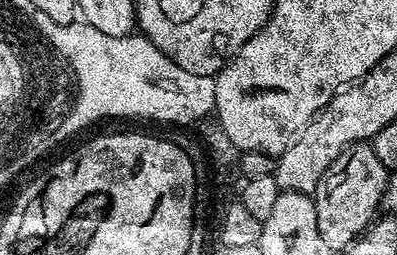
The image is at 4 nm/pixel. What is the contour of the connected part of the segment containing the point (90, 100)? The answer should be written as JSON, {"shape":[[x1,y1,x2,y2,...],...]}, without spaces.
{"shape":[[86,23,56,26,55,34,62,54,66,54,78,69,80,85,83,85,83,105,75,109,75,117,67,121,67,138,71,139,98,117,152,117,155,121,168,121,171,125,191,125,199,121,215,107,215,77,193,75,181,67,173,58,166,57,161,50,142,35,114,37,97,31,97,27]]}

